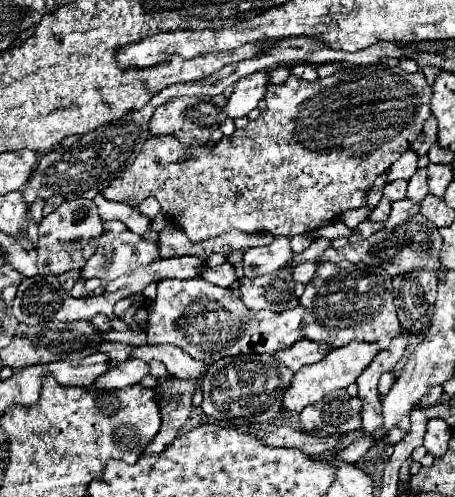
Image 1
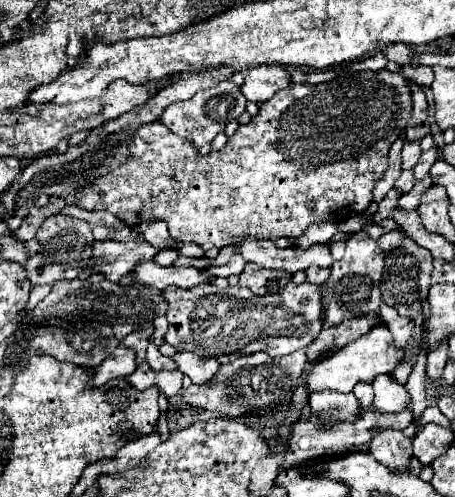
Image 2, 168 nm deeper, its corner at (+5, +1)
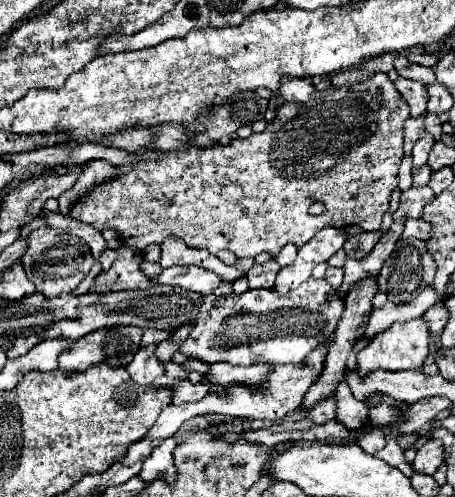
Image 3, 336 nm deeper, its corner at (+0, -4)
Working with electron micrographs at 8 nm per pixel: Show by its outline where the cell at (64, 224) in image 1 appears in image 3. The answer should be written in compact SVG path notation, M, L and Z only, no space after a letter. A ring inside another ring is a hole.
M41 227L31 231L29 247L21 263L25 267L27 277L35 283L39 293L43 293L45 297L57 297L73 291L83 281L83 277L93 265L93 257L91 249L87 247L87 243L83 243L83 239L67 235L63 231L55 231L53 227Z

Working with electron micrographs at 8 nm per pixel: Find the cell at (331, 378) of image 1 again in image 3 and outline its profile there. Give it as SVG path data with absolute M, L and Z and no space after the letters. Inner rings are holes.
M413 319L407 323L393 323L387 331L375 335L357 355L357 373L369 375L371 371L413 371L421 369L429 349L429 331L423 319Z

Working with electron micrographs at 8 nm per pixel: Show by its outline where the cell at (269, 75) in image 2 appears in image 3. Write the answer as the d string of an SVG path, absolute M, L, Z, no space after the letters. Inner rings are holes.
M283 79L283 83L279 85L279 91L275 97L271 97L271 101L275 99L283 99L283 101L307 101L313 95L313 81L311 79Z

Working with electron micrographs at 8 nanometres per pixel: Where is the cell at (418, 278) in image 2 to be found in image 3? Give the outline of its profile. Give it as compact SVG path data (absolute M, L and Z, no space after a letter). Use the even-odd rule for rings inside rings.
M413 237L399 241L387 261L387 269L391 271L379 273L377 287L393 303L411 301L423 287L433 285L435 261L427 251L425 241Z

